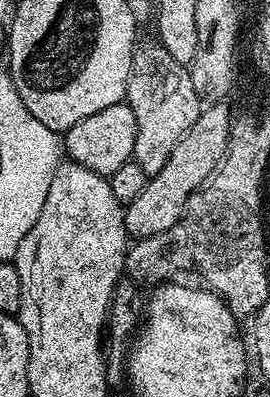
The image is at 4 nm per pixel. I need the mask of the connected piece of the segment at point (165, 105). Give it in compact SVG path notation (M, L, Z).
M142 40L133 51L125 101L131 111L135 111L137 130L132 160L137 161L139 167L143 167L143 171L151 178L163 168L163 163L167 163L167 155L171 155L177 140L197 121L203 101L191 83L188 66L172 58L160 41L144 41Z

